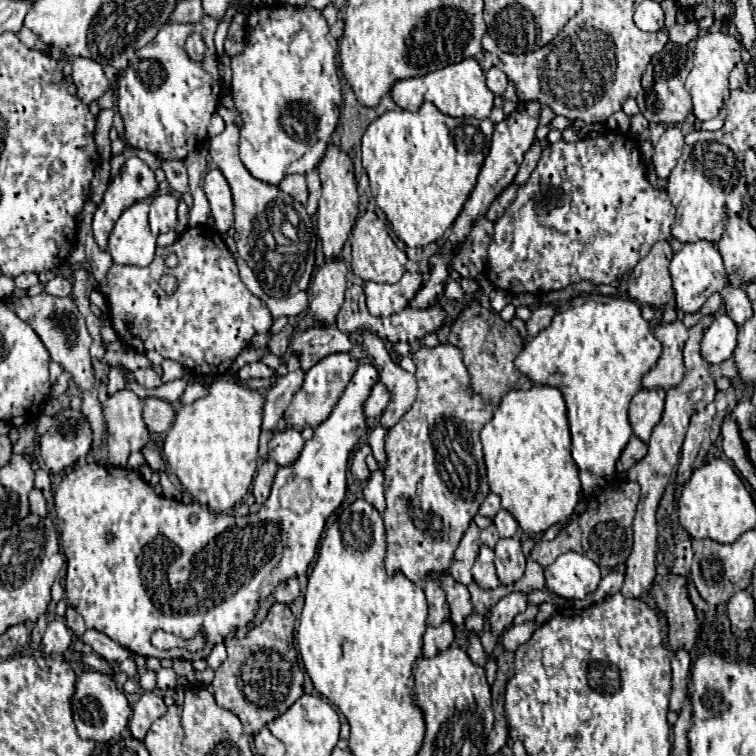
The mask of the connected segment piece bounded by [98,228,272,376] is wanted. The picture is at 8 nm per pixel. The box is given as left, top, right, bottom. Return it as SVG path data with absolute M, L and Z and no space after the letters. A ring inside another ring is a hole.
M188 228L174 244L158 248L152 264L144 268L112 264L106 274L106 282L98 284L98 290L106 296L112 328L126 344L126 348L132 348L136 352L156 350L158 354L162 354L162 358L180 362L194 376L224 376L236 356L250 344L250 338L254 334L266 332L272 326L272 316L266 302L256 298L244 286L234 256L210 228L206 228L206 232L202 232L200 228ZM170 252L178 256L176 268L164 266L164 256ZM164 274L176 278L178 286L174 294L166 294L160 288L158 282Z

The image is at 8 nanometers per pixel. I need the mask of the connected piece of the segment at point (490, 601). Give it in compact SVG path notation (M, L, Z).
M472 582L472 584L468 584L468 590L470 590L470 594L472 594L474 612L478 612L478 614L488 614L488 610L490 610L500 598L504 598L504 596L508 596L508 594L512 592L512 586L500 584L500 586L494 588L494 590L484 590L484 588L480 588L476 582Z

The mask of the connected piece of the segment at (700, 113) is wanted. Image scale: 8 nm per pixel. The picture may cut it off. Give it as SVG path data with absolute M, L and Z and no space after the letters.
M706 32L696 38L694 48L694 68L686 78L686 90L692 96L694 102L694 116L704 122L718 114L718 110L724 104L724 98L728 96L728 76L732 68L740 62L740 42L738 38L726 34L726 32Z

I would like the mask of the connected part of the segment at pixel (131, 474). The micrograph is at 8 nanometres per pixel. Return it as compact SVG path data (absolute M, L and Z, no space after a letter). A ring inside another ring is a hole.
M360 364L356 374L352 376L348 388L340 396L338 404L330 412L330 416L314 428L314 436L304 442L300 456L288 464L280 466L274 478L274 486L266 504L256 512L244 518L236 518L230 514L214 514L206 506L184 504L174 498L158 496L142 476L128 468L118 466L100 466L96 462L88 462L84 466L74 468L58 486L56 492L56 514L58 514L58 530L62 548L68 560L66 584L68 584L68 602L82 614L86 628L94 628L122 648L140 654L162 658L184 658L196 660L206 658L210 648L222 642L230 630L246 626L258 612L260 604L260 588L264 580L278 566L284 548L286 548L286 532L282 526L282 518L296 518L298 514L306 514L306 532L310 536L320 536L326 524L326 518L342 504L346 494L346 468L348 456L358 442L358 432L366 430L366 420L362 414L362 404L368 398L368 390L378 382L378 372L372 364ZM190 514L198 514L198 520L192 524ZM108 534L114 538L108 540ZM164 578L172 592L164 592ZM162 628L164 632L172 632L178 638L190 640L198 632L206 636L204 650L190 652L186 648L158 650L150 644L150 636L154 630Z

